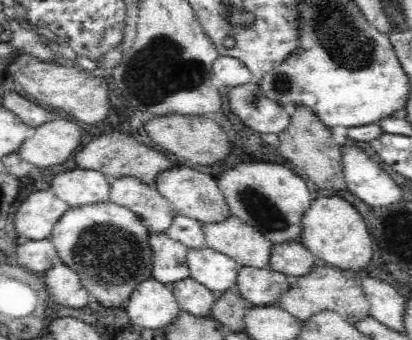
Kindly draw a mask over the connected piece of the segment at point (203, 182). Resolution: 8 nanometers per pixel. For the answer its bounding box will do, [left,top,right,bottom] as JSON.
[155,165,230,224]

